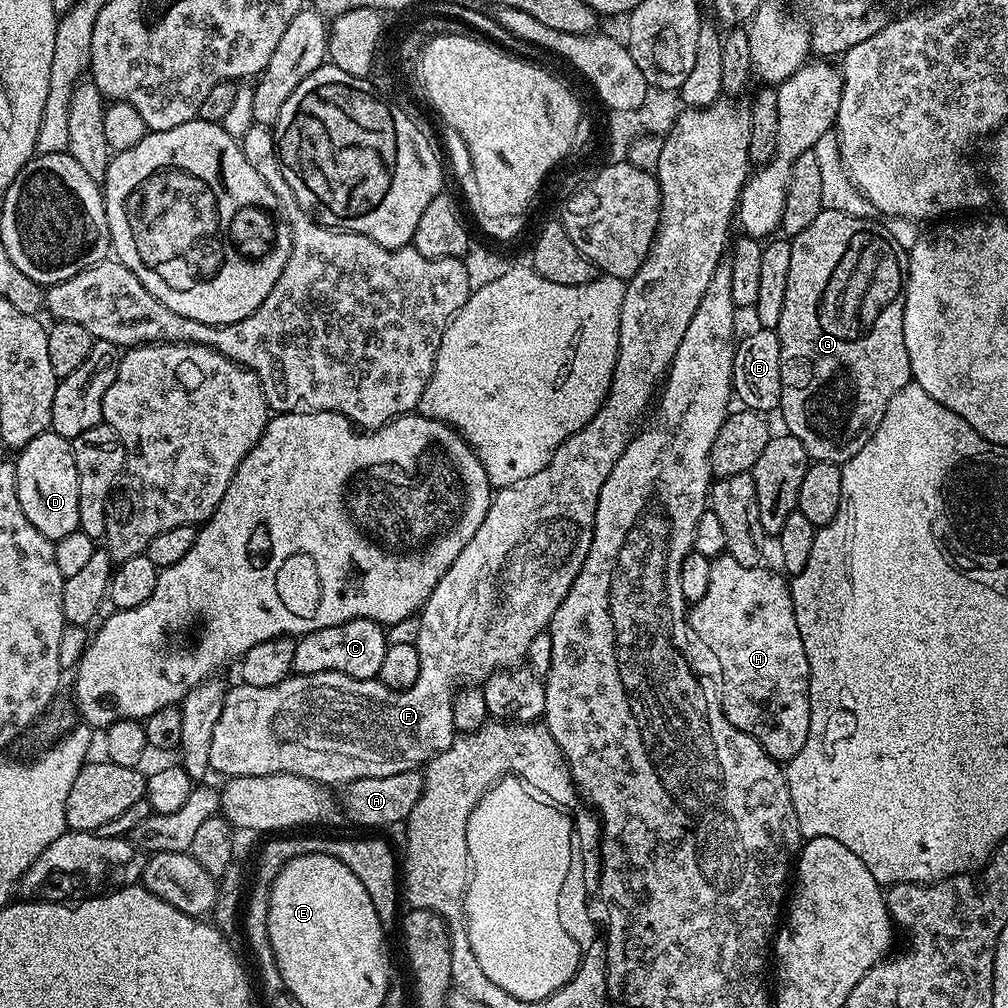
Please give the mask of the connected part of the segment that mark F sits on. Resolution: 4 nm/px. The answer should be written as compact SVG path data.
M726 98L716 99L706 108L685 107L673 122L672 128L663 137L661 154L654 171L660 187L660 225L656 228L656 235L652 237L652 245L648 247L648 254L644 257L642 266L632 275L632 279L627 281L624 290L620 333L618 334L618 358L608 393L604 398L604 404L596 411L594 418L590 418L590 422L586 422L586 426L582 426L582 430L570 434L570 438L566 438L566 442L562 442L562 446L558 446L558 450L554 450L550 462L542 470L538 470L538 474L530 474L530 478L522 478L522 482L514 482L510 486L499 489L493 495L490 510L486 514L486 518L482 518L482 526L478 526L478 534L474 534L474 538L470 538L470 542L466 542L462 554L458 554L458 558L454 558L450 570L446 570L446 574L442 574L438 586L434 586L430 598L418 613L418 621L420 620L424 629L414 637L420 659L420 669L414 686L397 690L381 684L379 679L359 680L358 678L350 678L341 672L319 672L305 676L290 674L285 680L278 682L278 686L246 686L237 683L228 689L228 697L222 706L222 718L218 718L218 726L214 726L214 738L210 738L210 769L213 773L221 772L221 777L224 778L294 774L302 778L316 780L325 786L333 786L332 784L343 786L349 784L351 780L386 778L390 774L411 772L427 764L436 753L451 746L457 735L454 726L454 710L452 709L457 691L465 686L479 685L488 677L497 675L501 670L515 669L527 657L530 642L534 642L536 636L545 632L551 625L558 606L562 606L574 578L578 578L578 574L586 562L586 554L590 554L598 494L602 494L602 486L606 482L606 478L610 478L610 470L614 470L618 458L622 458L629 439L637 427L635 424L640 420L640 415L647 410L651 400L653 403L667 370L672 365L674 354L678 354L678 342L682 342L682 334L686 334L686 326L690 326L690 318L694 318L694 314L698 310L698 302L702 302L702 294L706 294L706 286L710 286L710 277L714 274L717 265L725 259L726 247L730 242L728 227L734 224L736 201L740 199L740 187L744 185L750 175L749 146L750 114L747 107L741 106L739 108L738 105L731 104Z

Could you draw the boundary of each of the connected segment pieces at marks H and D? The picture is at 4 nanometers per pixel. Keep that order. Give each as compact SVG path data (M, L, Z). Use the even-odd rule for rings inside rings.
M727 554L715 557L710 566L710 586L706 586L702 598L687 609L686 615L691 635L695 639L697 636L712 651L720 667L720 676L724 679L718 685L720 705L728 721L755 738L773 760L787 762L795 758L798 750L802 750L806 734L810 734L810 666L806 662L802 634L798 634L798 622L794 618L789 581L779 571L771 572L764 567L743 568Z
M46 431L38 434L26 447L19 449L15 457L16 489L18 490L18 506L22 506L22 514L30 518L34 530L38 530L50 541L66 538L66 534L77 531L78 522L78 466L74 462L72 442L59 436L57 432Z

